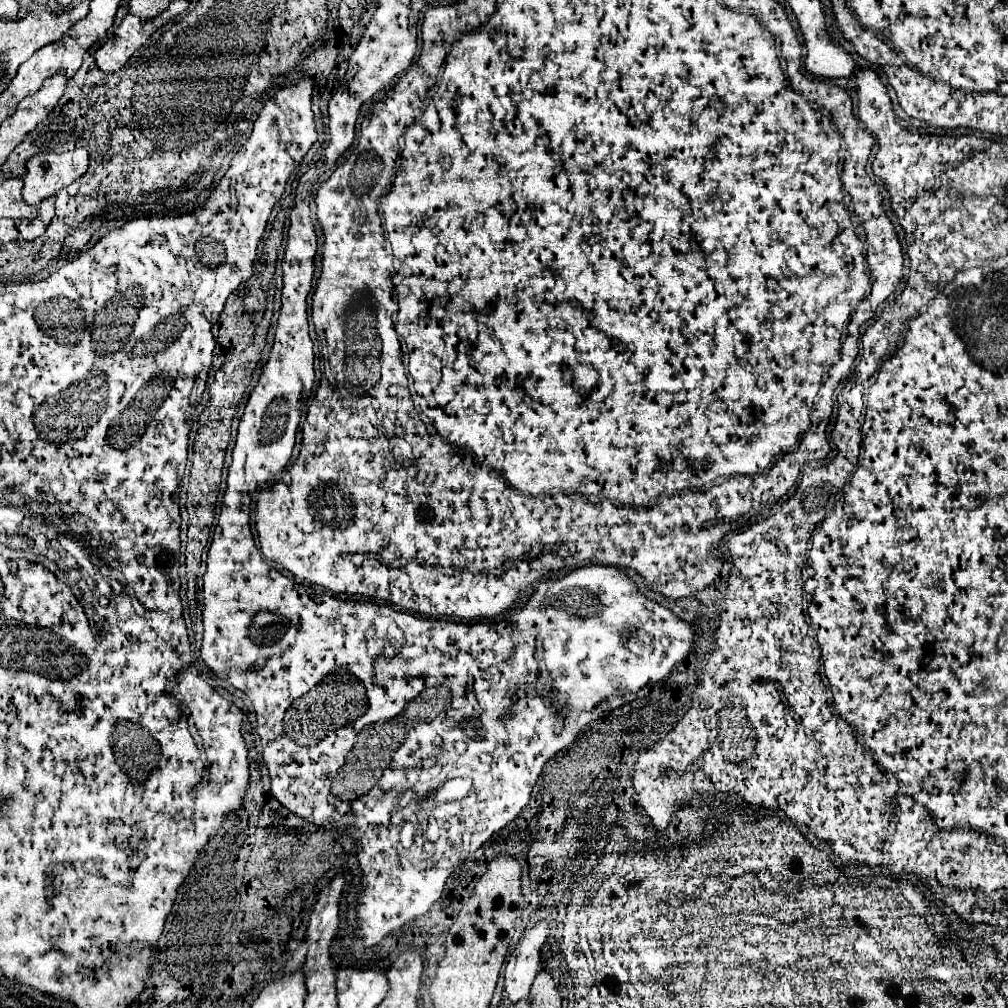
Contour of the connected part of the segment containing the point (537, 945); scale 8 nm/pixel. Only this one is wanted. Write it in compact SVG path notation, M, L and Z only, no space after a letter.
M539 922L533 930L523 932L523 938L511 952L505 966L505 996L509 1002L519 1002L529 994L531 984L541 970L539 950L547 938L547 932L547 922Z

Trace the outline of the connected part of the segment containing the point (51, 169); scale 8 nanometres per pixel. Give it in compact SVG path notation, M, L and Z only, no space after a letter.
M85 148L63 154L37 154L27 162L23 198L27 204L39 204L57 190L69 186L87 172L89 152Z

